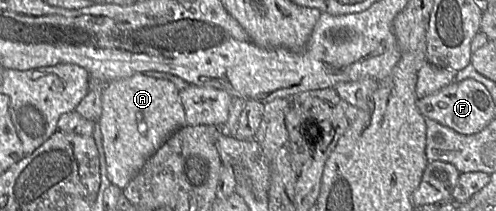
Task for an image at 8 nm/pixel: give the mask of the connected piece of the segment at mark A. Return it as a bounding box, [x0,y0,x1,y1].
[96,73,187,189]

